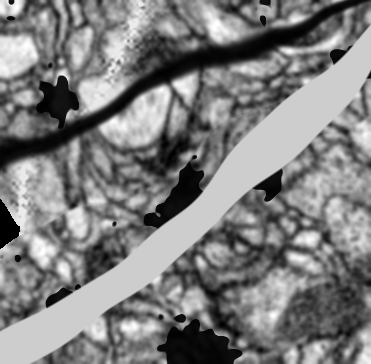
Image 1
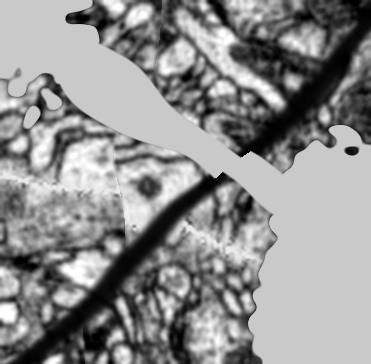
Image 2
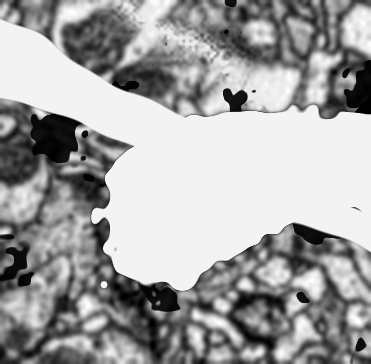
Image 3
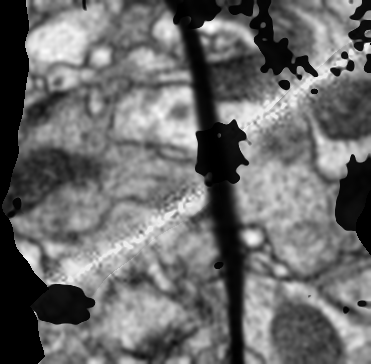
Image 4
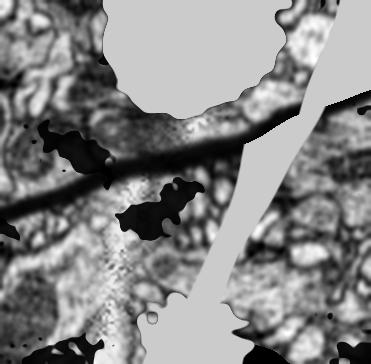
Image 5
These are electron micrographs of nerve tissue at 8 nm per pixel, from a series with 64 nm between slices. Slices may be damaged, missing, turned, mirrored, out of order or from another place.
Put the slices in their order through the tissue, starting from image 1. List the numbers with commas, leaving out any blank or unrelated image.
1, 3, 2, 4, 5

